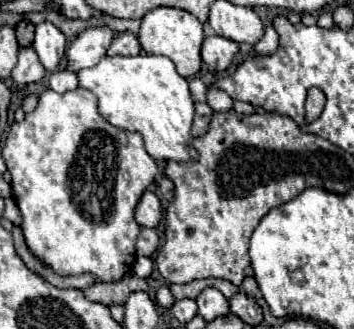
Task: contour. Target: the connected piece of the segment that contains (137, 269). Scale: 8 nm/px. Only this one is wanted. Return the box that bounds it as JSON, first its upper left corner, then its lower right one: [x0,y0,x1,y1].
[133,256,153,278]

